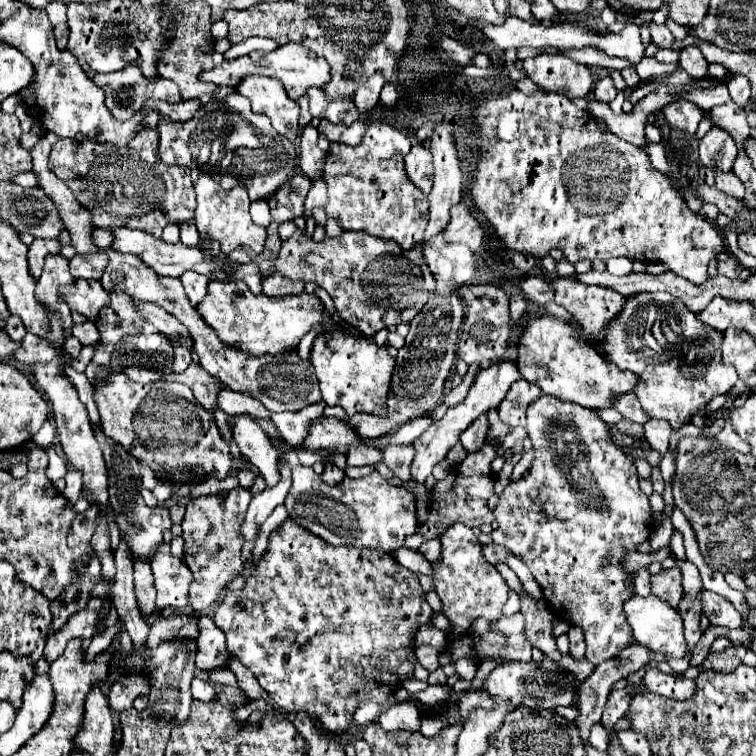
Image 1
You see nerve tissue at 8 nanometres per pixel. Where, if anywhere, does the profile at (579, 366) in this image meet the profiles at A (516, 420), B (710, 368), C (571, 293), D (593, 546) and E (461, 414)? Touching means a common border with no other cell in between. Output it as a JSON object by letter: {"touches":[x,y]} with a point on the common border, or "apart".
{"A":{"touches":[533,384]},"B":{"touches":[622,369]},"C":{"touches":[583,336]},"D":{"touches":[568,401]},"E":{"touches":[518,370]}}

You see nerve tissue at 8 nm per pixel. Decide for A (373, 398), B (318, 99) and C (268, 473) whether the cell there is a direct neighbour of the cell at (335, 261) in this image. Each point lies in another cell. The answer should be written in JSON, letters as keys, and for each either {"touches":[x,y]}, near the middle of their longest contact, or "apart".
{"A":{"touches":[363,334]},"B":"apart","C":"apart"}

